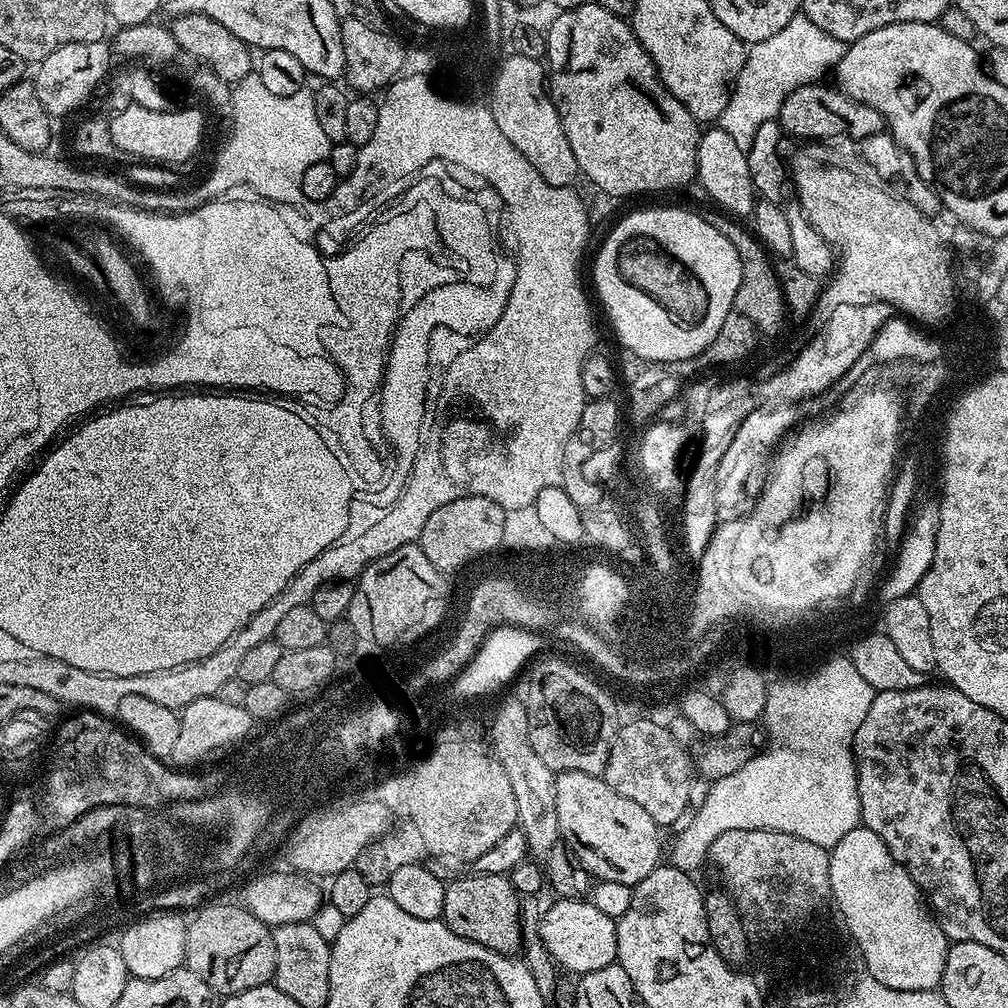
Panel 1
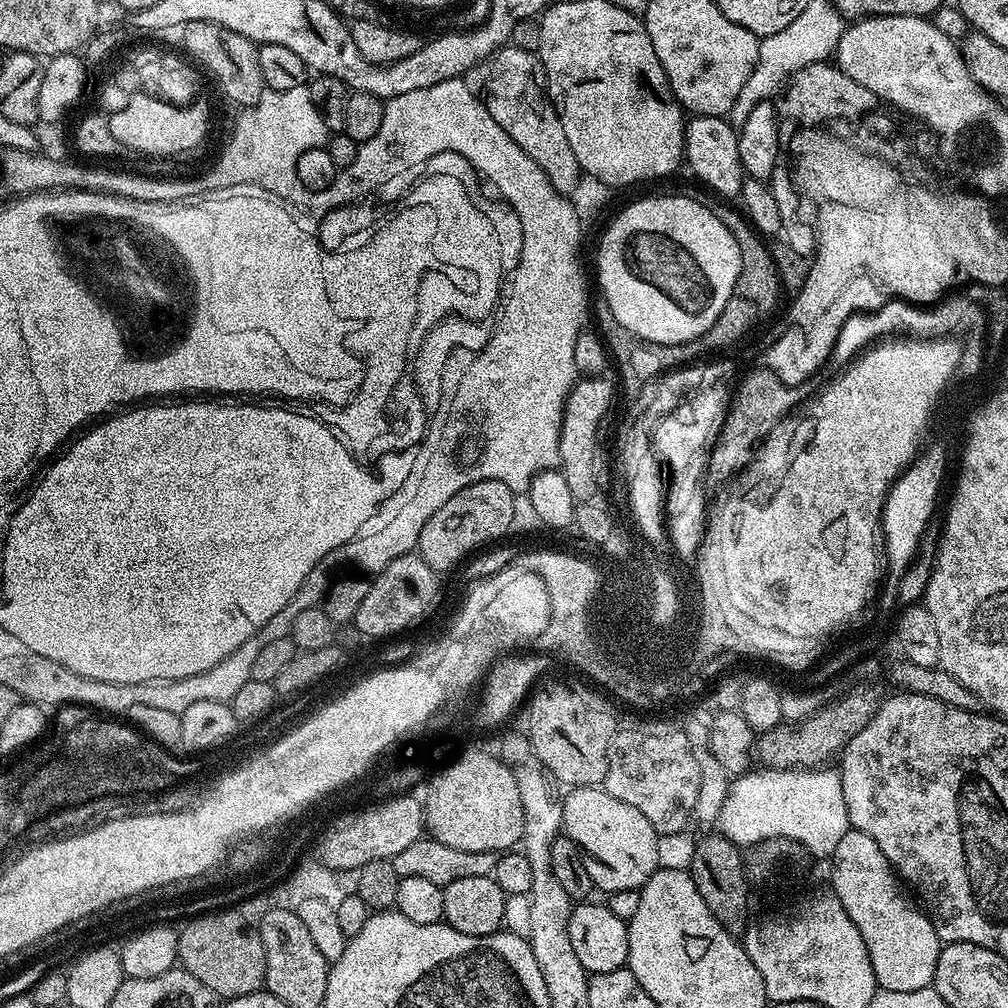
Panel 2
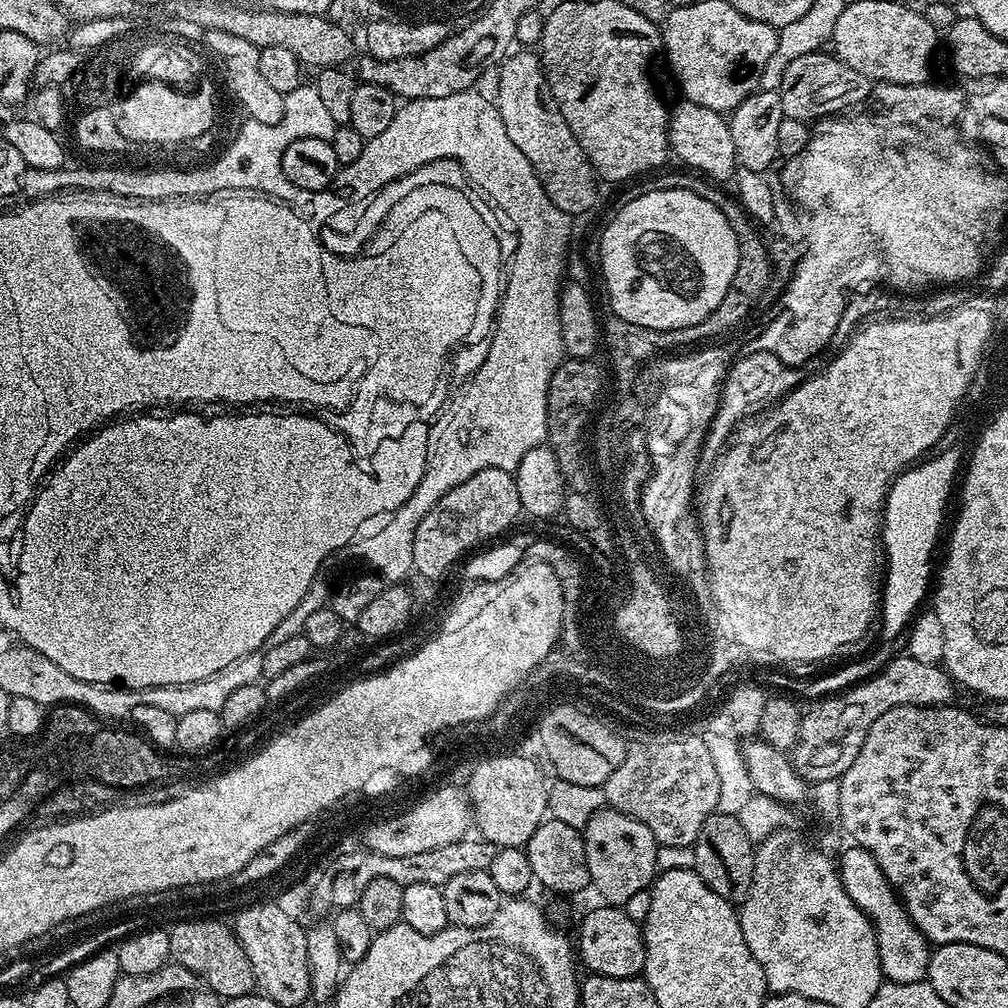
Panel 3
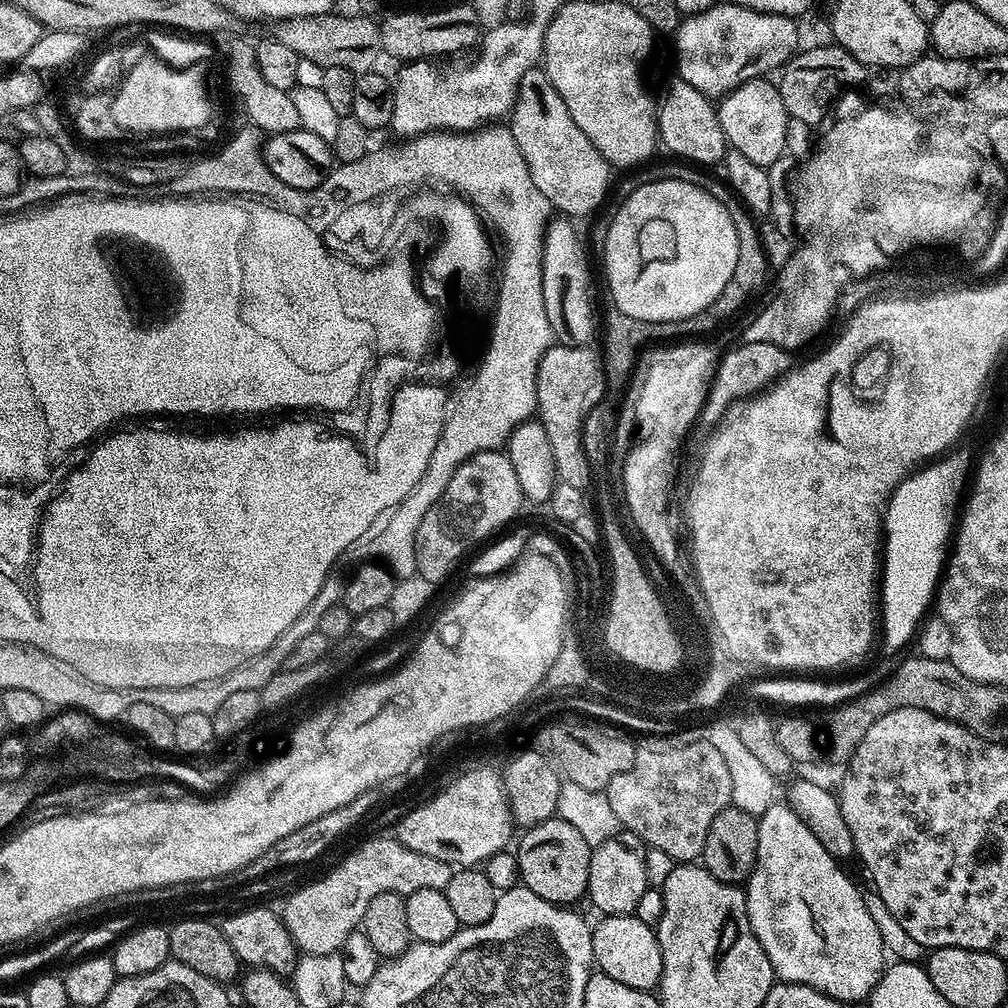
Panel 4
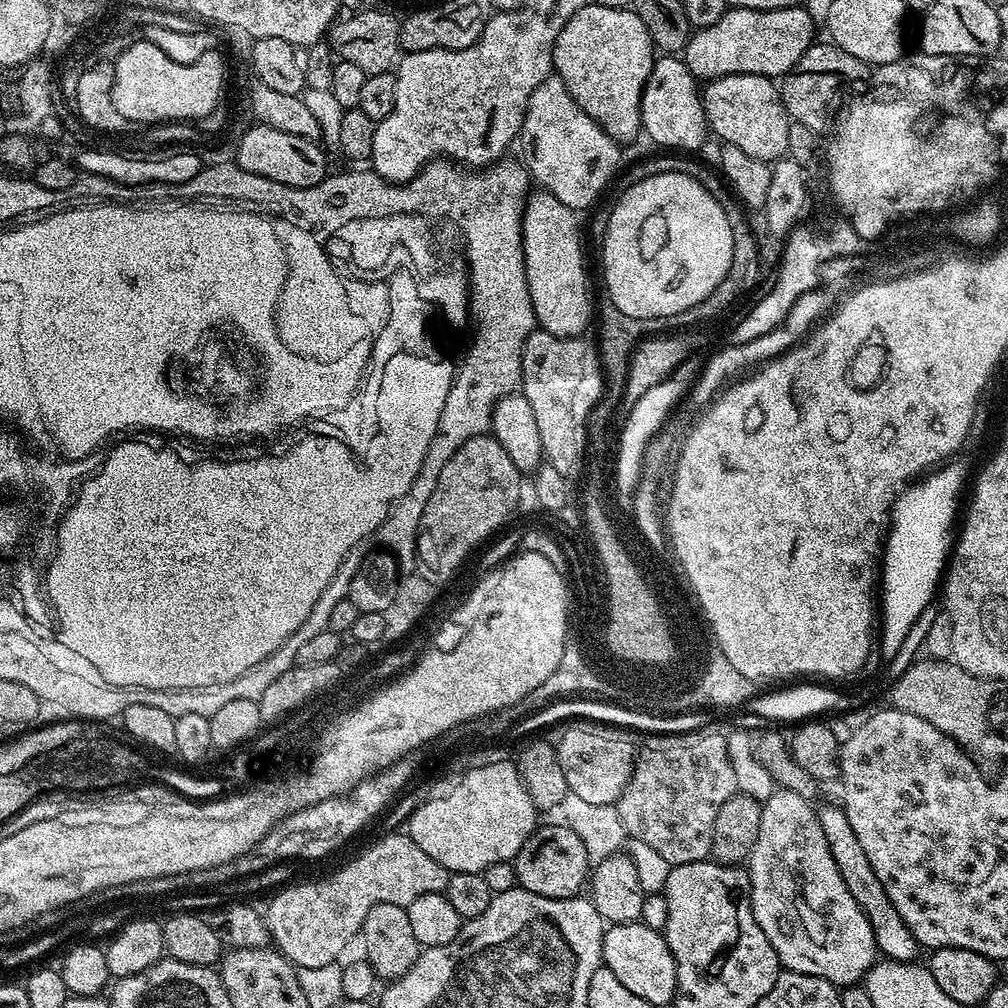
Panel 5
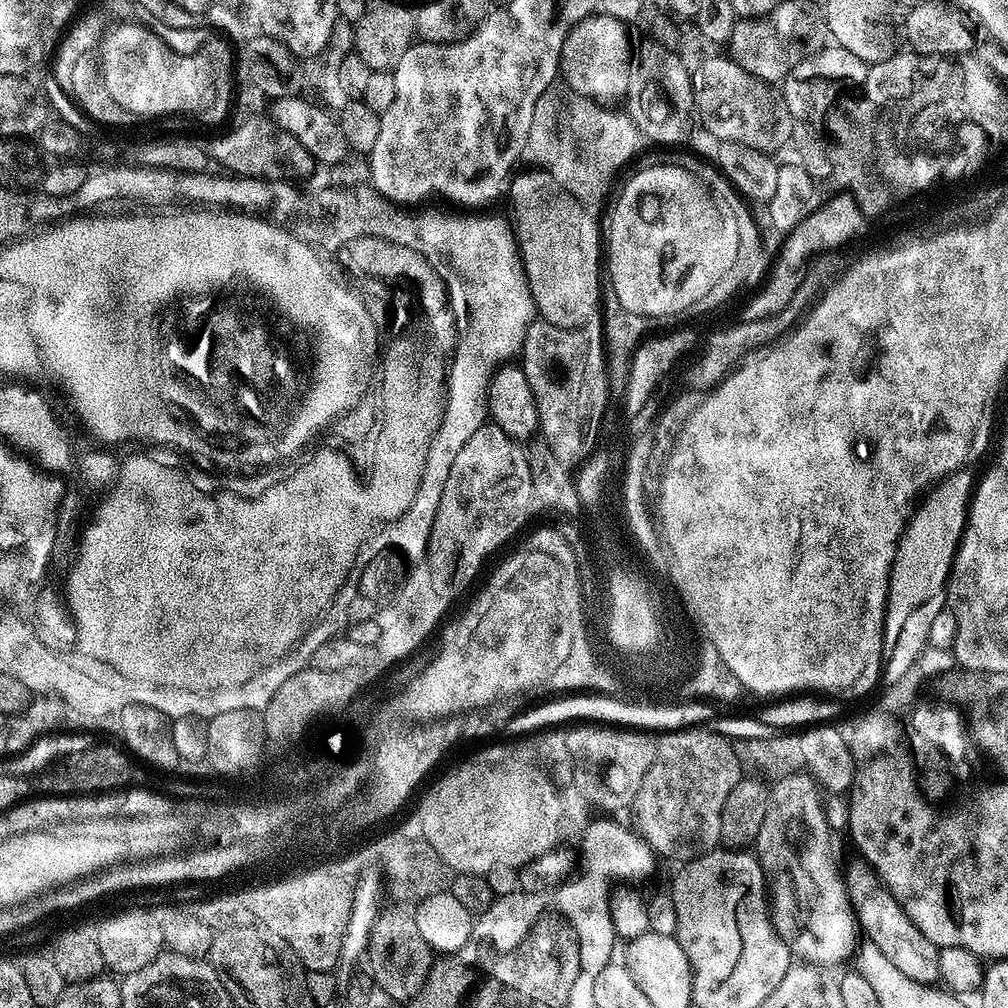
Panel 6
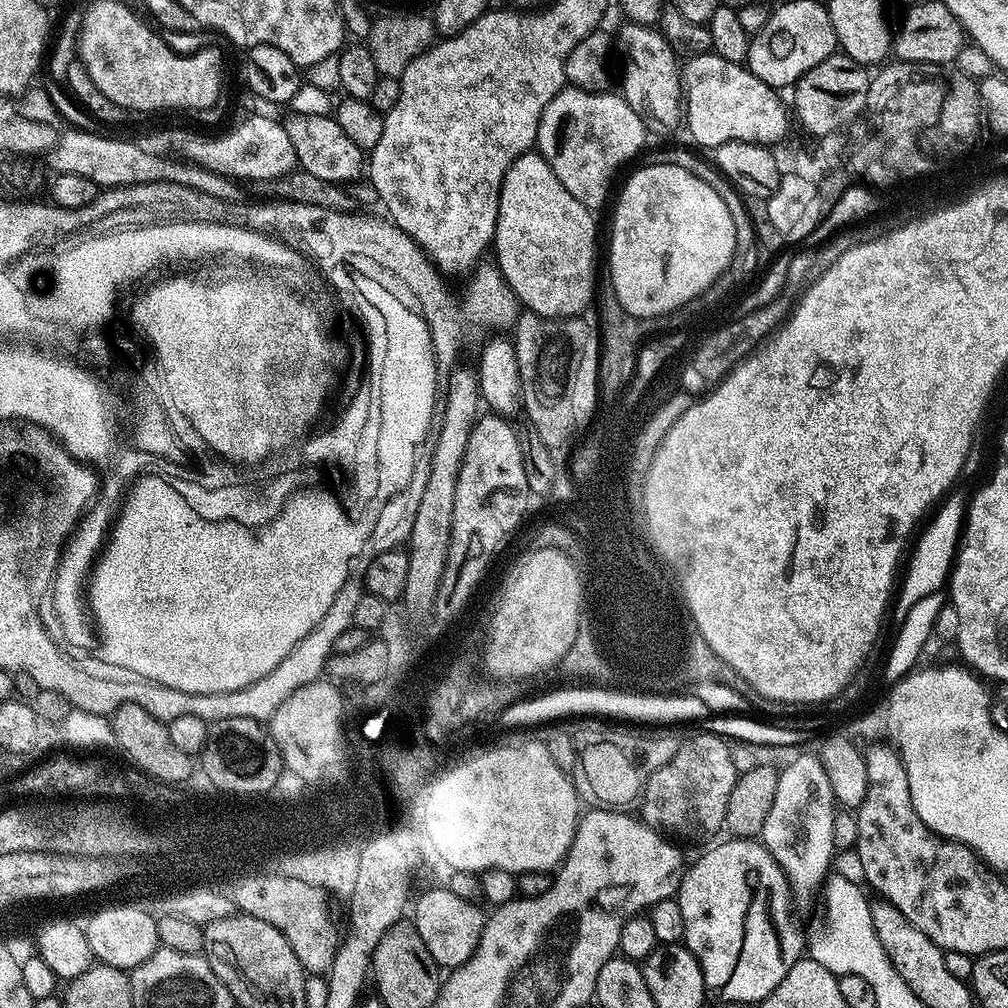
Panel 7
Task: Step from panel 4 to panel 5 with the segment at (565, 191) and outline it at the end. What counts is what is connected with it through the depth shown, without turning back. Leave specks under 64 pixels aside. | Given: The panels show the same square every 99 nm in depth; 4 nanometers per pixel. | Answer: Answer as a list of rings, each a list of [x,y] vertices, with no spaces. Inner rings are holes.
[[[555,74],[548,75],[530,94],[518,144],[524,147],[522,160],[529,177],[535,183],[537,180],[543,191],[554,194],[558,202],[574,210],[590,207],[603,194],[604,187],[611,180],[613,183],[621,167],[621,145],[583,112]]]

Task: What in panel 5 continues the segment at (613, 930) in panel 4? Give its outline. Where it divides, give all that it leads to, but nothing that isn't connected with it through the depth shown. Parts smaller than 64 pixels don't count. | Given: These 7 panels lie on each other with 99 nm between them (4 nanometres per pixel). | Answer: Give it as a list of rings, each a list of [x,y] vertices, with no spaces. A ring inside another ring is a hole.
[[[639,922],[613,924],[605,927],[602,950],[603,967],[609,968],[626,990],[638,994],[638,998],[646,998],[646,1002],[653,1006],[671,1005],[675,1001],[676,963],[670,946],[664,941],[663,932],[650,930],[650,926]]]

